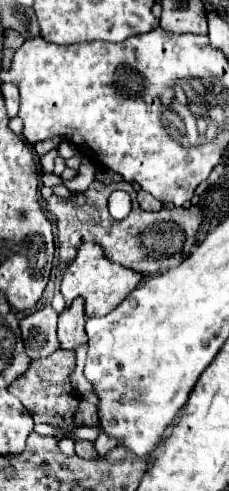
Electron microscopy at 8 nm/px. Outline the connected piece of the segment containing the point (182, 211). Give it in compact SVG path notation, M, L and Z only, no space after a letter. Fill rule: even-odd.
M93 181L85 193L77 193L71 197L51 195L47 201L47 209L57 217L57 241L59 241L59 259L61 263L71 263L77 255L77 249L87 243L99 243L109 261L129 267L141 275L155 275L177 267L193 249L195 233L203 221L201 209L197 205L191 207L173 207L161 209L159 213L147 213L137 205L137 193L131 183L121 181L119 185L103 185L101 181ZM115 189L123 189L133 197L131 215L123 221L115 221L109 215L107 199ZM125 231L127 237L121 237Z

